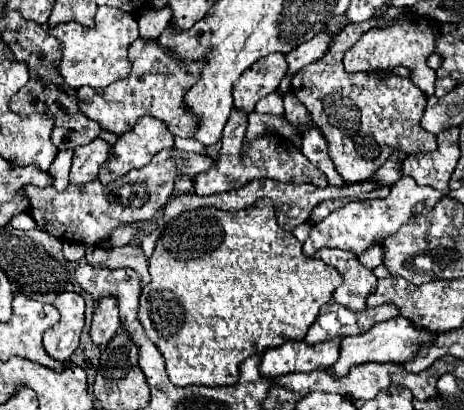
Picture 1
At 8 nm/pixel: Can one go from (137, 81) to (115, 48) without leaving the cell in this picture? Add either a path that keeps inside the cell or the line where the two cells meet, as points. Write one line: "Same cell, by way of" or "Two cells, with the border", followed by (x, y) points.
Two cells, with the border (94, 87), (104, 89), (115, 81), (123, 80), (130, 75), (131, 62), (128, 60), (127, 51), (129, 45), (134, 40), (137, 40), (138, 36)

